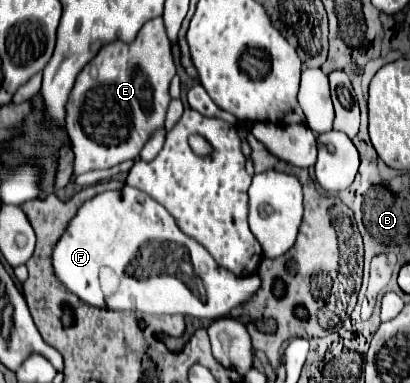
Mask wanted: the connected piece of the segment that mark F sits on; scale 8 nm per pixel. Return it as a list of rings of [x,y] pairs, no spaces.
[[[130,185],[104,191],[88,199],[76,211],[76,215],[68,221],[66,231],[54,245],[52,267],[60,283],[92,307],[106,307],[110,311],[142,311],[150,315],[180,313],[198,319],[220,319],[249,300],[261,285],[258,275],[236,277],[228,269],[220,269],[204,247],[178,229],[170,213],[160,203]]]

